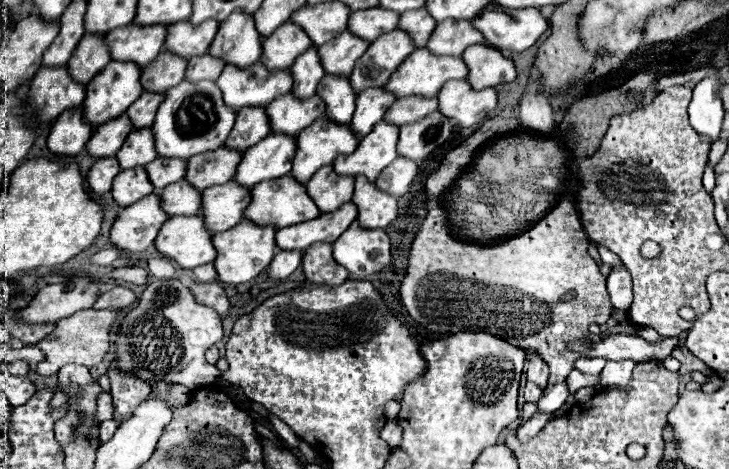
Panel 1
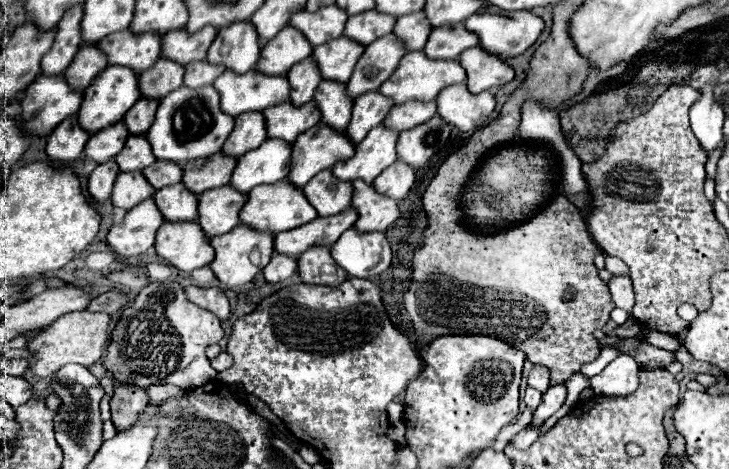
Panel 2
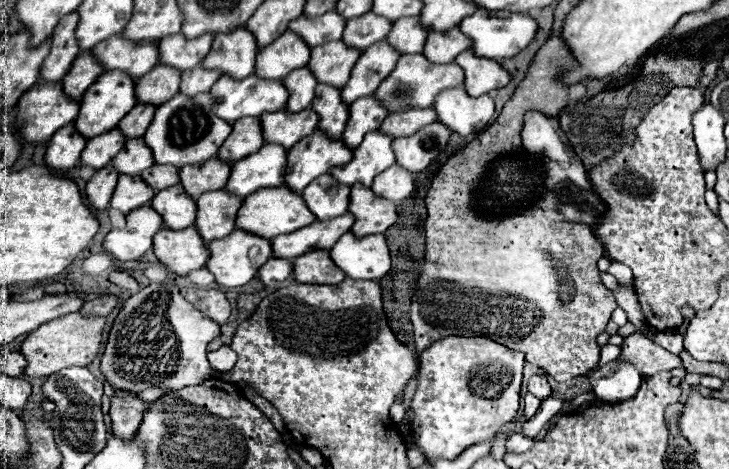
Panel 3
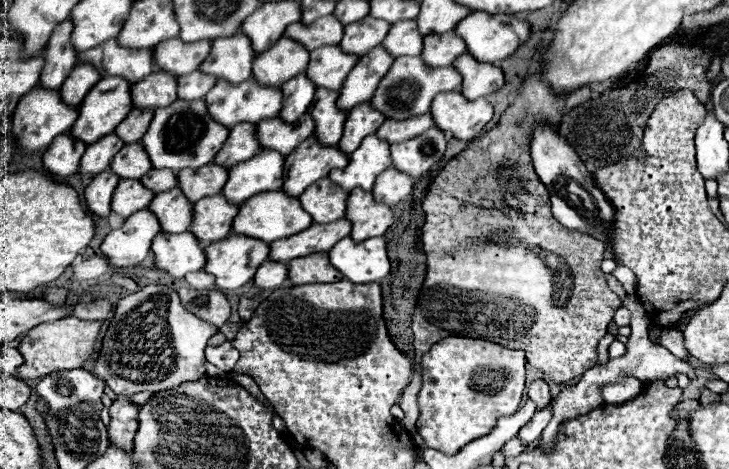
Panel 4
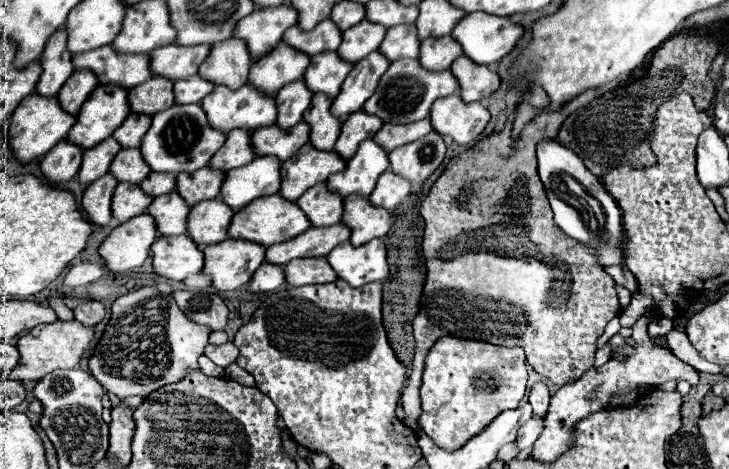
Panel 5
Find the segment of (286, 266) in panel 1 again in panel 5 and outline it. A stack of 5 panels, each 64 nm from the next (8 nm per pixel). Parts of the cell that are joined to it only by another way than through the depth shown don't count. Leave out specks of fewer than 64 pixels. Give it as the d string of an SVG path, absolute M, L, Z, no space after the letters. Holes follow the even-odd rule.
M260 266L248 284L248 292L274 292L284 284L284 270L280 266Z

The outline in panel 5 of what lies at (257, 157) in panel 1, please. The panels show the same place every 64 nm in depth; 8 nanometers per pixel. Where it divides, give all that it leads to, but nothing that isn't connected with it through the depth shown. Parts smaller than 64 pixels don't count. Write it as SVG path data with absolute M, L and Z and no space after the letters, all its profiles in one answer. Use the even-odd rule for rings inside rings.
M256 158L240 170L230 170L222 182L222 202L234 212L252 200L272 196L280 190L280 162L276 158Z

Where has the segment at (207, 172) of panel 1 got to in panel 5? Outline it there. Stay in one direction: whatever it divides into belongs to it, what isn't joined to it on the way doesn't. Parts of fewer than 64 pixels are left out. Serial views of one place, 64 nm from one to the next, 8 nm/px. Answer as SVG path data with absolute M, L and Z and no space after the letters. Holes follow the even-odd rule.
M196 170L196 174L178 174L176 176L176 190L178 194L190 204L198 204L204 200L212 200L218 196L222 186L224 174L216 174L216 170Z

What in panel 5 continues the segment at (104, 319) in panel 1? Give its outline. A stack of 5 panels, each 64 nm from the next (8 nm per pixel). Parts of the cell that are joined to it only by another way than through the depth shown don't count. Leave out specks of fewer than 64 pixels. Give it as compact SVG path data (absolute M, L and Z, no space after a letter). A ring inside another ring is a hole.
M56 320L52 324L34 326L30 330L30 334L26 334L18 340L20 362L16 368L12 368L6 374L6 378L8 380L34 380L34 382L38 382L40 378L44 378L52 370L74 368L74 366L78 366L84 350L88 348L88 344L92 340L92 336L94 336L94 328L86 328L76 320L70 320L70 322Z

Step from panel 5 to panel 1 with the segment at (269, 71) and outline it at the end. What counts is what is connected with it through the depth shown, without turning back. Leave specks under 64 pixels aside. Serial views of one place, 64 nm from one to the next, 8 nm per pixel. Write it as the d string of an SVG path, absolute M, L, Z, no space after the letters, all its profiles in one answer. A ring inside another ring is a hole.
M286 22L272 38L264 40L260 62L266 70L288 70L310 46L312 42L308 42L308 36L298 26L292 26L292 22Z

